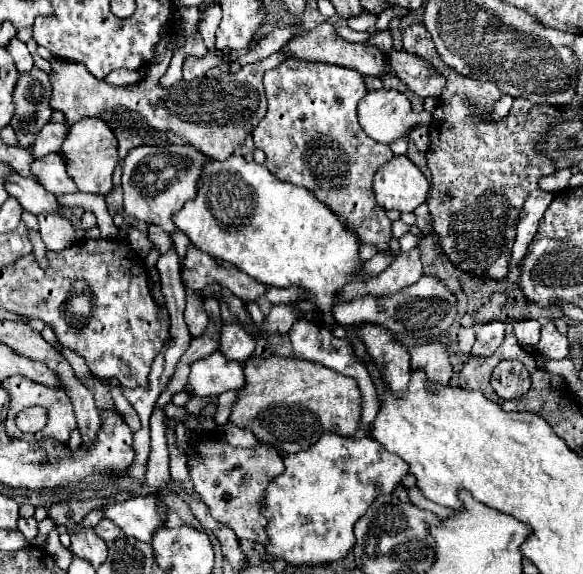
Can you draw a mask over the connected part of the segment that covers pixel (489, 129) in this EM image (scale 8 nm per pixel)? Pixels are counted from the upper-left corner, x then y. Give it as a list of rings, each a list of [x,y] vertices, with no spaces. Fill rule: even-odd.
[[[422,23],[408,25],[402,31],[402,39],[404,39],[404,51],[430,61],[434,69],[442,73],[448,81],[448,87],[434,111],[434,119],[430,125],[430,149],[426,153],[428,167],[432,173],[428,207],[430,207],[432,221],[434,221],[434,233],[438,235],[438,245],[448,255],[448,259],[460,269],[472,275],[504,279],[508,271],[510,247],[516,237],[516,223],[518,223],[520,207],[524,207],[524,201],[530,197],[530,191],[538,189],[540,177],[544,177],[546,173],[554,173],[554,163],[538,155],[534,149],[534,143],[538,141],[540,133],[546,131],[546,127],[552,123],[552,119],[560,115],[560,111],[558,107],[552,107],[548,103],[534,105],[528,99],[518,97],[508,117],[500,121],[474,119],[474,113],[488,113],[492,103],[500,99],[502,93],[498,91],[498,87],[494,83],[466,79],[466,75],[458,75],[458,71],[450,71],[450,67],[442,63],[442,57],[438,55],[434,41],[430,39],[430,33],[426,31]]]

